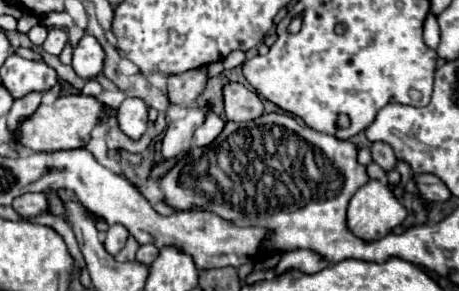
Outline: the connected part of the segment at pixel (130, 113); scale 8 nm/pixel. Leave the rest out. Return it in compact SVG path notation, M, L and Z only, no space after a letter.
M127 98L119 108L117 122L123 134L139 140L147 130L147 104L139 98Z

